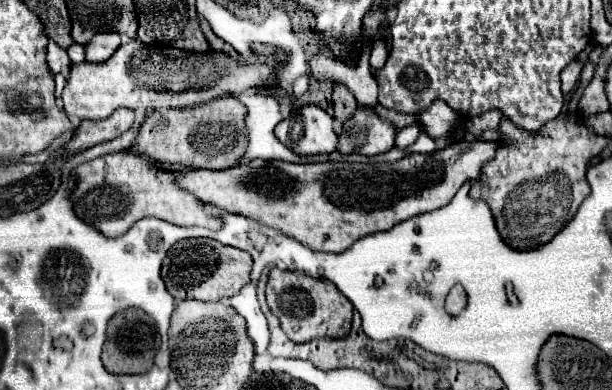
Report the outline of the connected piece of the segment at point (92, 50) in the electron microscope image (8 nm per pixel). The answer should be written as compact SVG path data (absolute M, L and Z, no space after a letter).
M104 32L96 34L88 44L86 44L86 60L88 62L104 62L116 52L116 48L122 44L120 34L116 32Z

